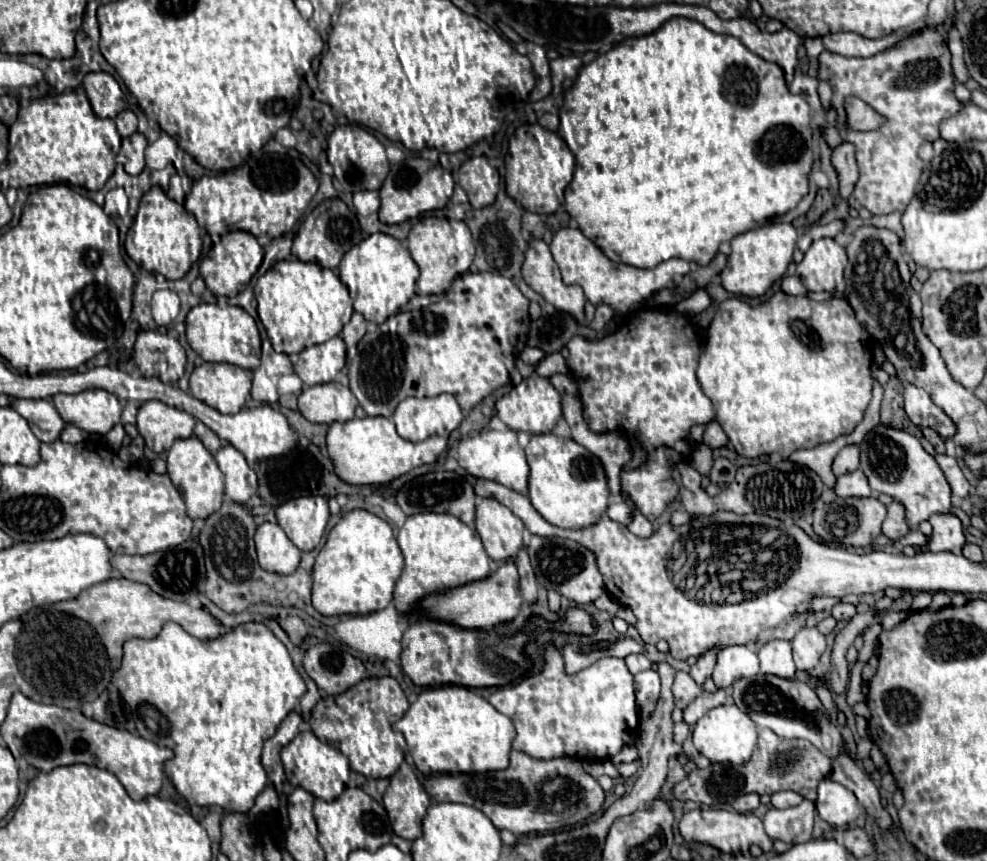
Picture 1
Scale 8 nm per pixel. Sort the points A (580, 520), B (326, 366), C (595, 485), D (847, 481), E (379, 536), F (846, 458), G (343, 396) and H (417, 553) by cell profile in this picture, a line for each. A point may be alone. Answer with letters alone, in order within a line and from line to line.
A C
B
D
E
F
G
H

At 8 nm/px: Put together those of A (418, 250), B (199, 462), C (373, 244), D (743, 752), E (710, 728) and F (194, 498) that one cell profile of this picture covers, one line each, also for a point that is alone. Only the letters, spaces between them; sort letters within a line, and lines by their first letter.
A
B F
C
D E

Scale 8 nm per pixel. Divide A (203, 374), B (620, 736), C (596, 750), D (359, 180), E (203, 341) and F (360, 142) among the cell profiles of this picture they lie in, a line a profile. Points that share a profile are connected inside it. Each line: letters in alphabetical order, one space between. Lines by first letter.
A
B C
D F
E

